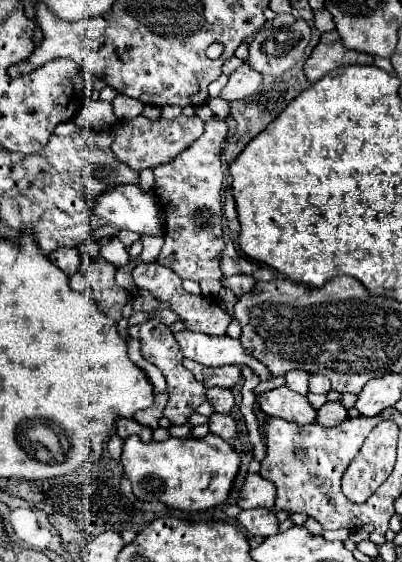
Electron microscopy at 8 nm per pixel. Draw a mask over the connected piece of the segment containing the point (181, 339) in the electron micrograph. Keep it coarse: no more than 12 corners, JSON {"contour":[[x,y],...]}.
{"contour":[[189,329],[175,333],[185,357],[207,367],[247,365],[271,373],[237,339]]}

